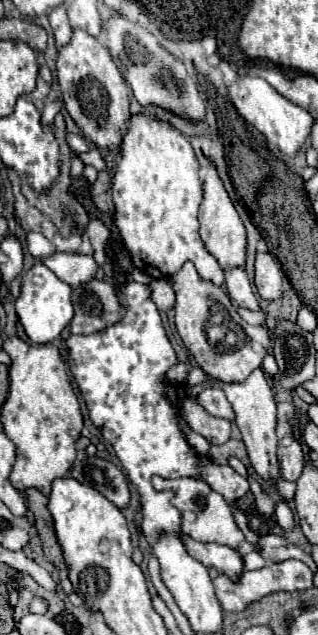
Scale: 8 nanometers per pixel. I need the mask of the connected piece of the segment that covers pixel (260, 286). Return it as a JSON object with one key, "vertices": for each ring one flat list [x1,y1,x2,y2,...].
{"vertices":[[257,253,255,261,255,285,265,301,281,299,283,295,283,271,281,263,271,253]]}

